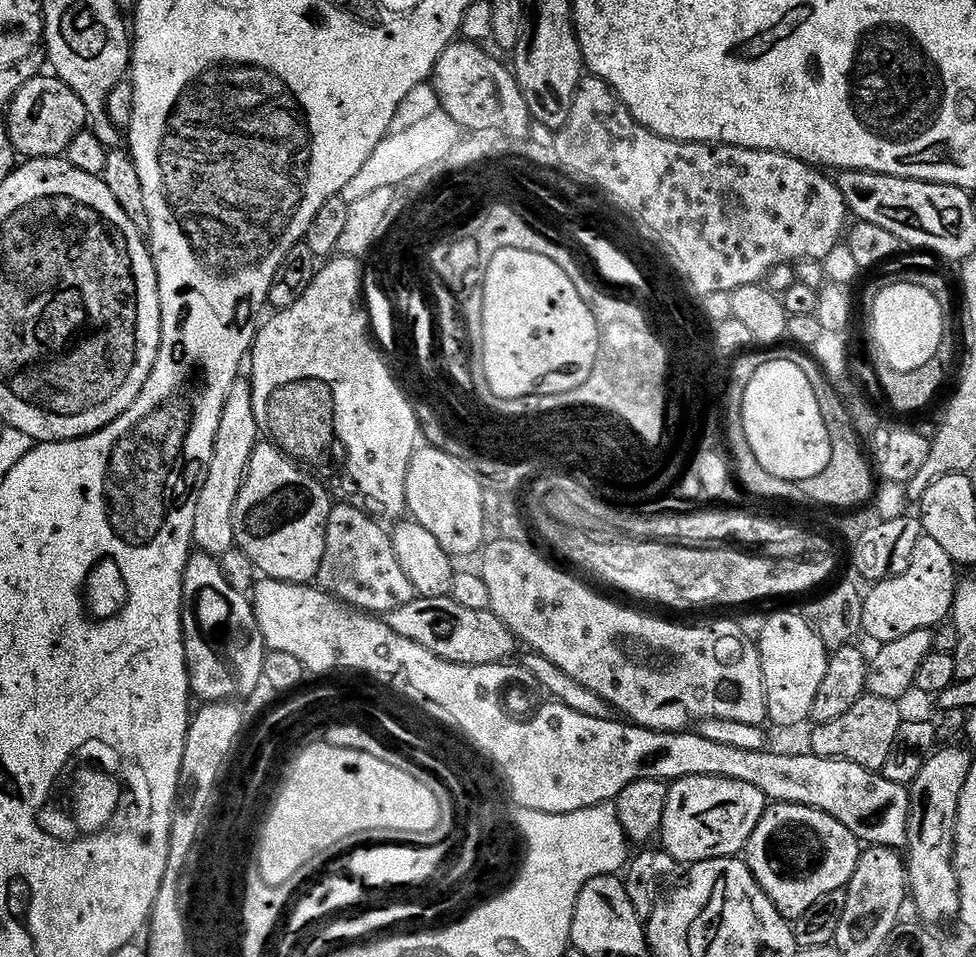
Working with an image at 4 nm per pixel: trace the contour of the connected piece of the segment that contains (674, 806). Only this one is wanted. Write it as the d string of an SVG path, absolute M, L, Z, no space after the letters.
M691 775L677 779L668 789L666 810L658 840L664 843L663 851L672 860L691 866L716 856L736 854L745 847L754 826L762 818L770 800L757 785L723 779L719 776Z

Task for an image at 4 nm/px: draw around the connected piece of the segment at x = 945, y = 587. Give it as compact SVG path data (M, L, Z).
M920 534L914 544L899 544L892 550L886 563L891 574L878 576L879 571L873 568L855 579L858 602L863 605L861 628L881 645L902 638L925 623L935 626L943 619L945 621L952 610L958 581L958 574L954 572L956 565L946 550L926 534Z

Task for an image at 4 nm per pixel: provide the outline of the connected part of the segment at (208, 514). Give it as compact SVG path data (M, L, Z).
M237 395L224 407L224 417L220 423L220 433L214 446L212 461L196 493L196 513L192 539L197 549L201 548L208 556L224 556L234 548L232 511L240 493L240 485L252 457L252 450L258 443L256 437L257 413L252 411L251 395Z

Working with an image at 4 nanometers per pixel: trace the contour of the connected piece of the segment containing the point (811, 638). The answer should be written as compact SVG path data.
M780 610L763 619L757 643L767 690L768 720L784 727L803 725L812 707L818 704L818 690L828 673L829 650L817 627L796 612Z

